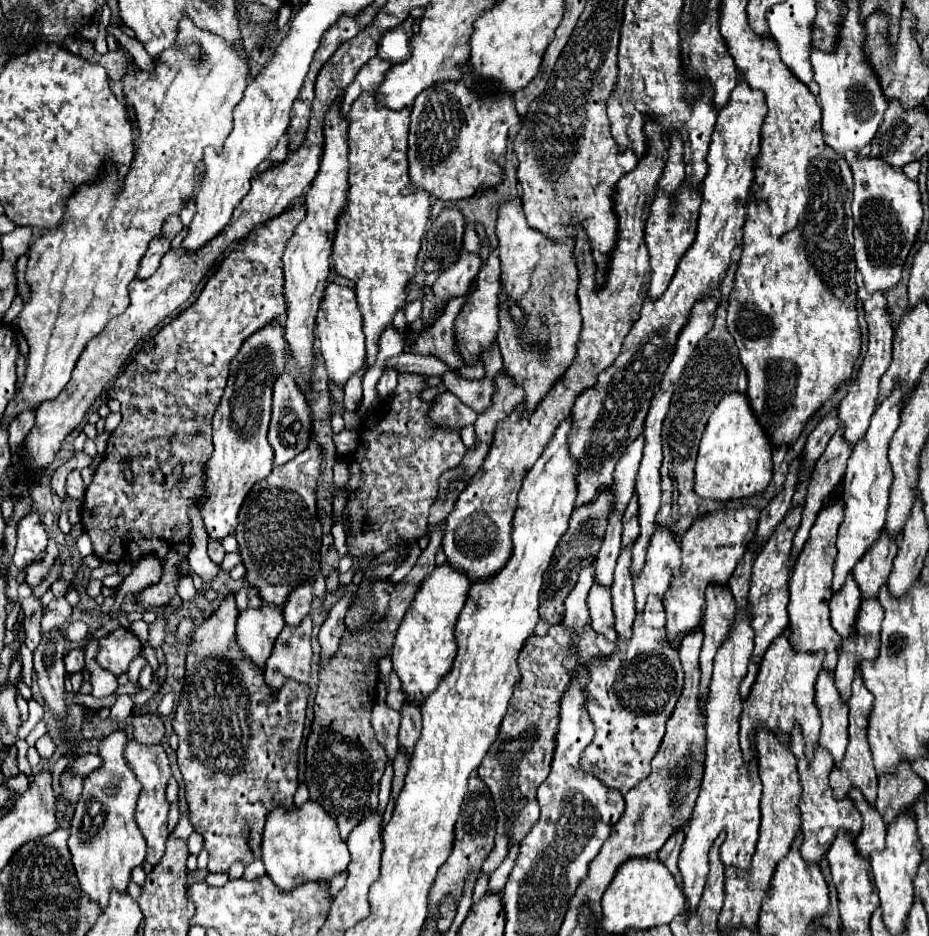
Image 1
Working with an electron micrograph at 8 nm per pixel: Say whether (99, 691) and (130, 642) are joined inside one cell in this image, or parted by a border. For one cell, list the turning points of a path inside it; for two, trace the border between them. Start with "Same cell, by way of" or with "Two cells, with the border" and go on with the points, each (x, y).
Two cells, with the border (98, 640), (98, 654), (96, 657), (98, 660), (98, 664), (103, 669), (106, 669), (107, 671), (113, 673), (113, 675), (117, 676)

